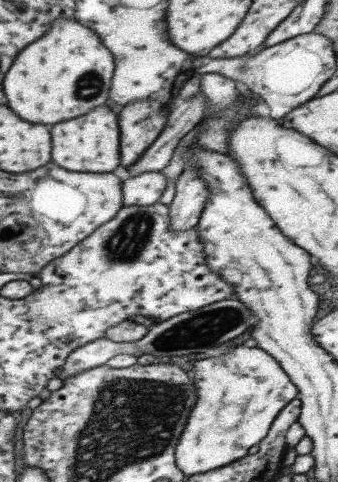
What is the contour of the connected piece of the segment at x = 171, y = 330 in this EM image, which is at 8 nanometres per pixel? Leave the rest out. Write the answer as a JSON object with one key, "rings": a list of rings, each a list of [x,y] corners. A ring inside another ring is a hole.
{"rings":[[[222,300],[210,306],[204,306],[200,310],[194,312],[186,312],[186,314],[178,314],[166,322],[160,324],[152,324],[148,328],[148,334],[138,340],[136,344],[116,344],[108,338],[98,338],[94,342],[88,342],[80,348],[76,348],[74,352],[68,354],[64,366],[60,368],[60,374],[56,378],[60,378],[62,382],[70,376],[82,374],[86,370],[94,370],[98,366],[104,366],[112,356],[116,354],[132,354],[132,356],[140,356],[140,354],[152,354],[154,358],[172,358],[172,356],[186,356],[192,352],[206,352],[208,348],[216,348],[222,344],[228,344],[230,340],[234,340],[238,334],[246,332],[248,328],[252,328],[258,322],[258,318],[238,300]]]}

